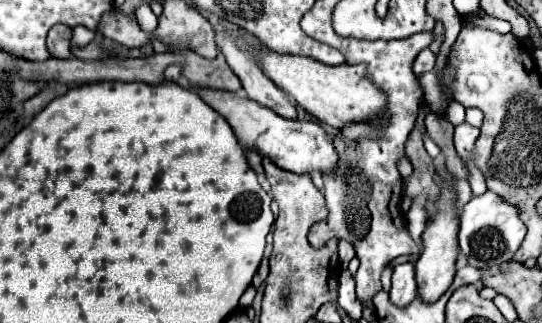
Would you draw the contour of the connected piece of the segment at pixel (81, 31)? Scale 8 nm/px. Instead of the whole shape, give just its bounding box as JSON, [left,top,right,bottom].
[71,25,95,47]

